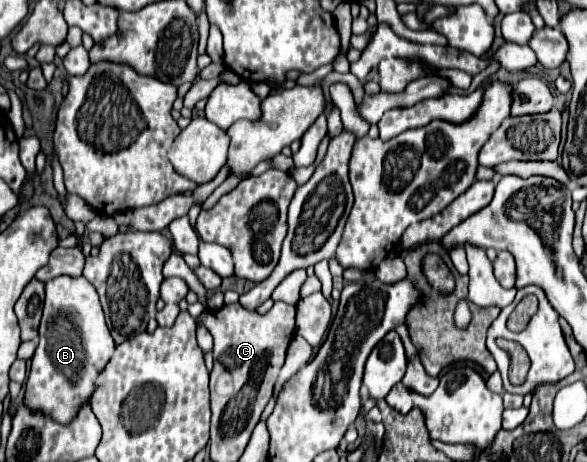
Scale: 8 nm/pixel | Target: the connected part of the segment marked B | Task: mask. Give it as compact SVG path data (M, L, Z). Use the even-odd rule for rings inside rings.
M56 276L46 282L40 342L32 356L32 370L26 380L24 406L50 414L54 422L70 422L82 402L90 402L98 374L114 356L116 342L106 326L98 292L86 278Z

